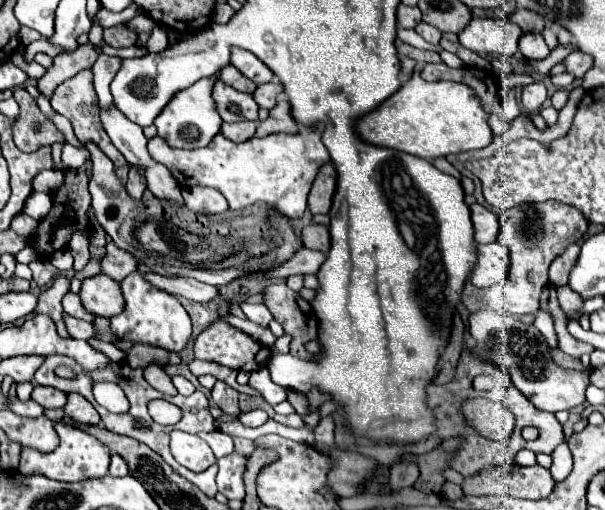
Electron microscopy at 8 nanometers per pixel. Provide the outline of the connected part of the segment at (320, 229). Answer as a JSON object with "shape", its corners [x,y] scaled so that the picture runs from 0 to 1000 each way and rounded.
{"shape":[[[512,439],[499,451],[499,475],[512,490],[532,490],[536,498],[545,490],[545,451],[542,443]]]}

